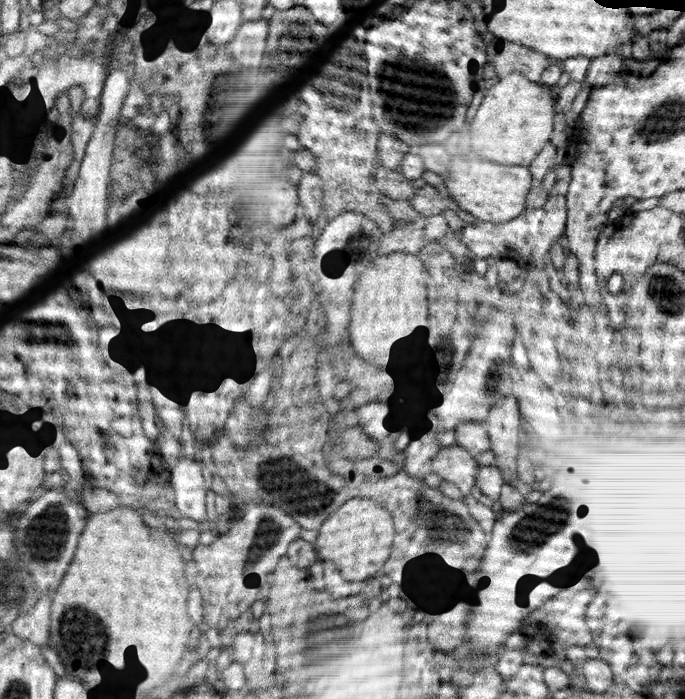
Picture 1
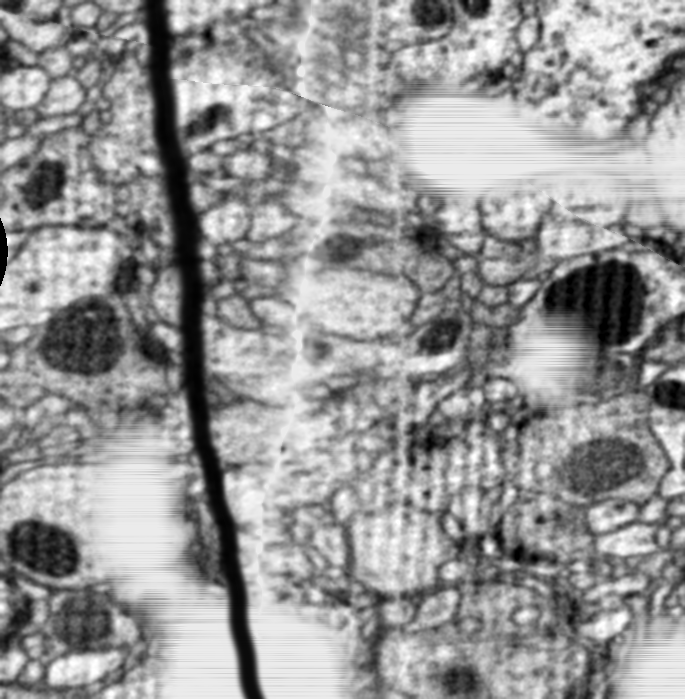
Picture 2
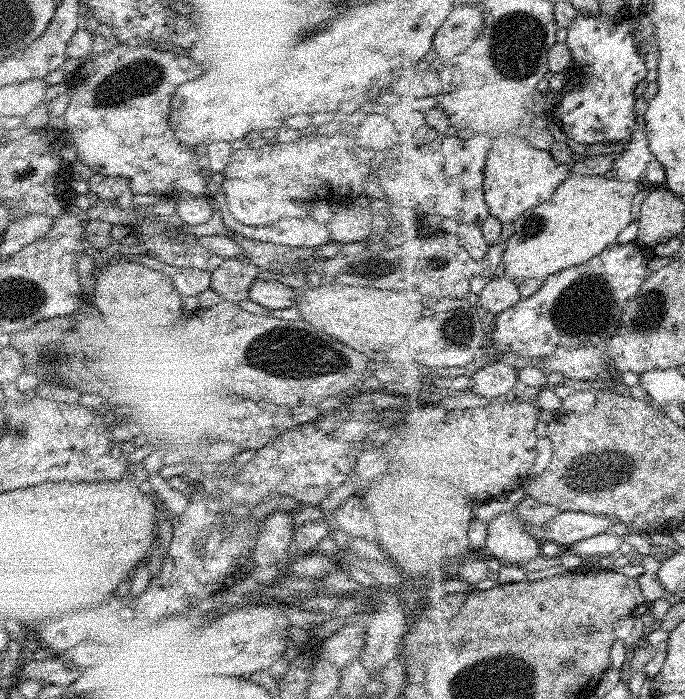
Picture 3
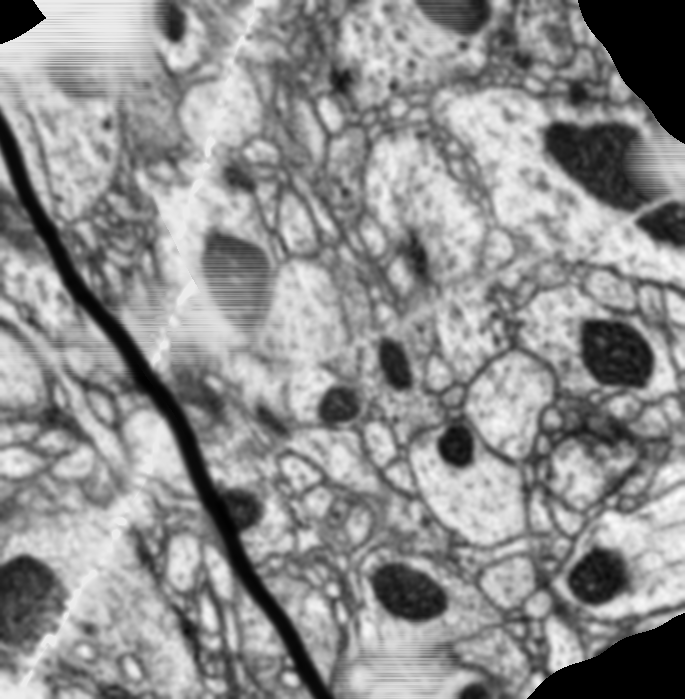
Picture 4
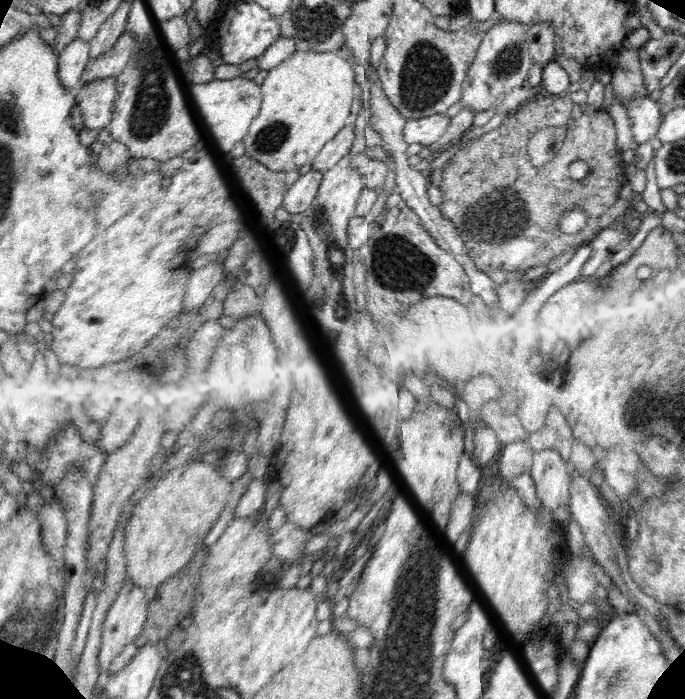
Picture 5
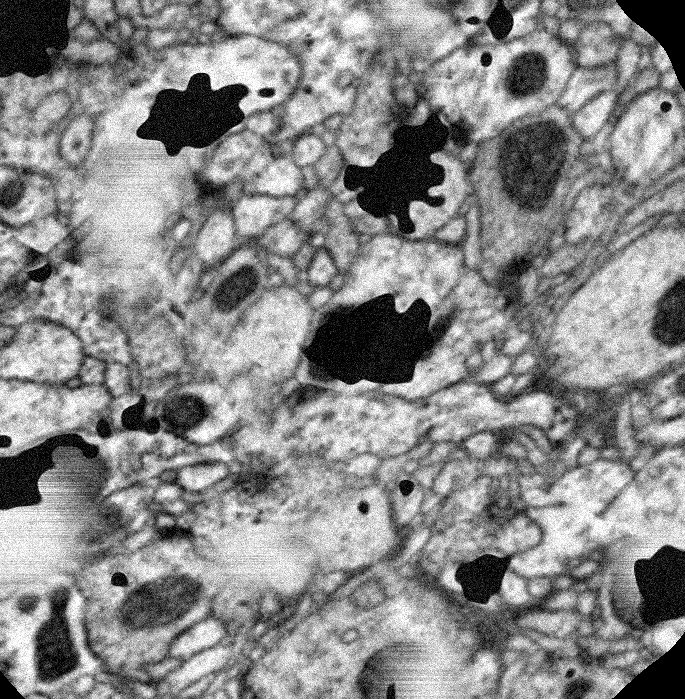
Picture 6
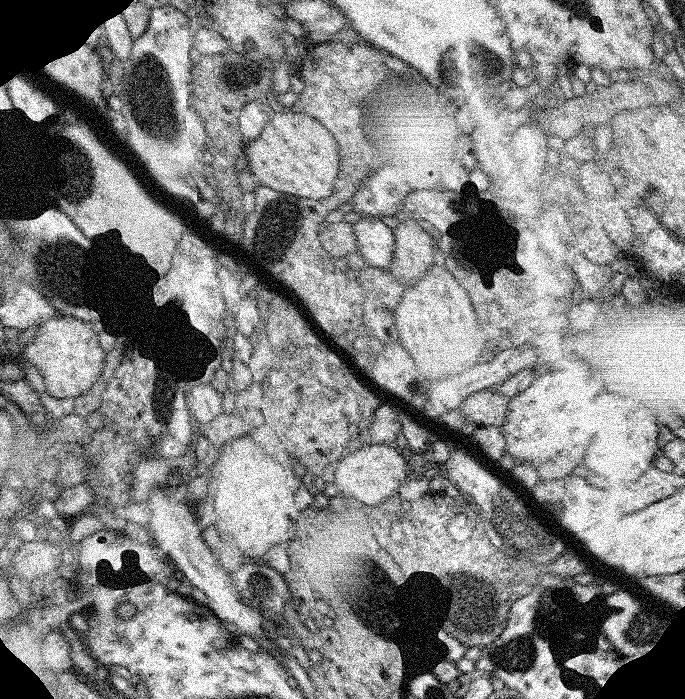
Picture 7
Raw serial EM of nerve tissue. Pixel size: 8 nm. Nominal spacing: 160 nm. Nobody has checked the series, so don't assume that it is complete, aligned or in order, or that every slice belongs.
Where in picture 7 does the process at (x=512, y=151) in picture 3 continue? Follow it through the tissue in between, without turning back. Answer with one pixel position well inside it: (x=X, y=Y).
(x=552, y=419)

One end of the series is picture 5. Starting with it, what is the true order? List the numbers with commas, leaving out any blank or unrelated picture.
5, 4, 3, 6, 2, 1, 7

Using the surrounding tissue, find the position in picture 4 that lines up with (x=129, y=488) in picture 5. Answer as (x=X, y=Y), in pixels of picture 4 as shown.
(x=274, y=82)

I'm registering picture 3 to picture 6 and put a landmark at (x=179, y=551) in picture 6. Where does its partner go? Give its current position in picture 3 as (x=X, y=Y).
(x=559, y=439)

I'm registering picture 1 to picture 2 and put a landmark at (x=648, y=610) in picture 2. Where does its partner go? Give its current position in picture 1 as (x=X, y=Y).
(x=142, y=22)

